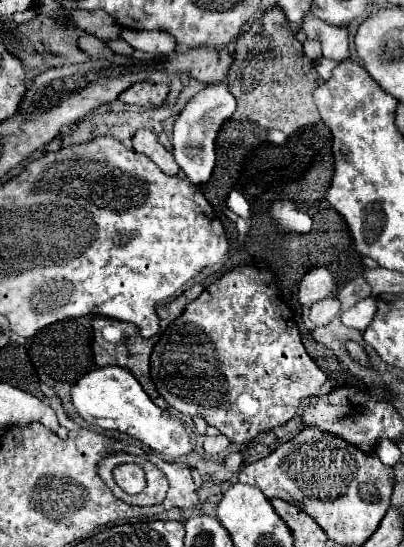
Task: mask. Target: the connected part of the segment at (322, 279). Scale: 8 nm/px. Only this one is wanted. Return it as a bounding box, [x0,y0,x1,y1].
[298,264,338,308]

